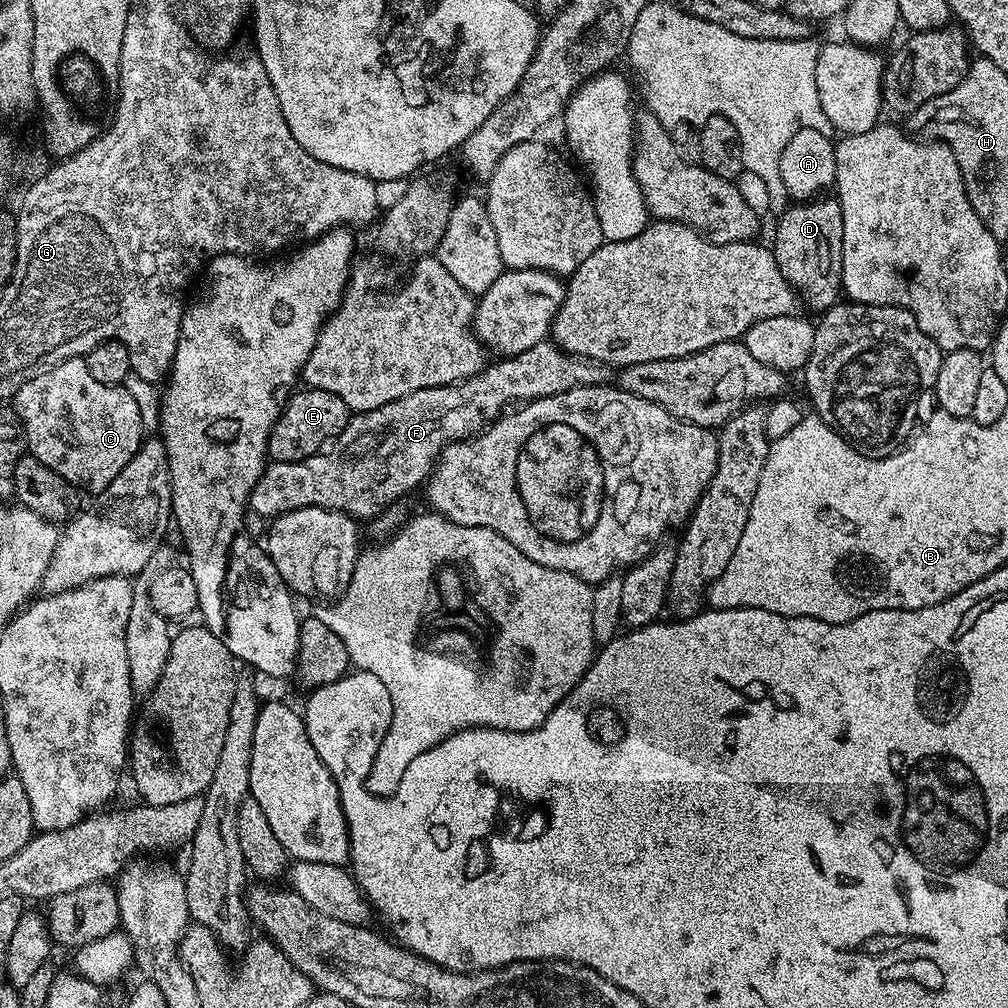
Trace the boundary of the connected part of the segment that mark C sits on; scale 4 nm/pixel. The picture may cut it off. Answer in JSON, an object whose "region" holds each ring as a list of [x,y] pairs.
{"region":[[[69,358],[30,377],[15,394],[14,411],[24,430],[24,443],[30,455],[50,466],[50,470],[62,474],[62,478],[66,478],[66,482],[73,484],[77,490],[84,491],[85,488],[89,494],[106,490],[106,486],[118,478],[122,466],[134,458],[146,436],[142,414],[134,398],[130,398],[123,386],[100,385],[96,382],[87,370],[84,358]]]}

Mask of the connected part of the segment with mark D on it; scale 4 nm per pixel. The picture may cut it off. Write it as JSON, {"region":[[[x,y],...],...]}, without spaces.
{"region":[[[813,198],[793,203],[779,213],[776,237],[770,241],[778,270],[790,282],[797,297],[823,314],[841,299],[842,282],[842,206],[835,198]]]}

